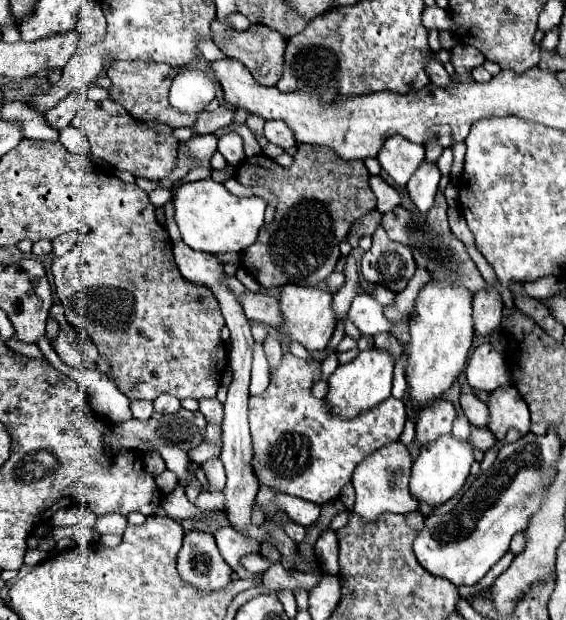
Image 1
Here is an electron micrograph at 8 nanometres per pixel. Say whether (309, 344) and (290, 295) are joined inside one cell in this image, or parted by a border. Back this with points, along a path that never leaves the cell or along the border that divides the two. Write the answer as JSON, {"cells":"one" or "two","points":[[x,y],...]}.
{"cells":"one","points":[[312,318]]}

